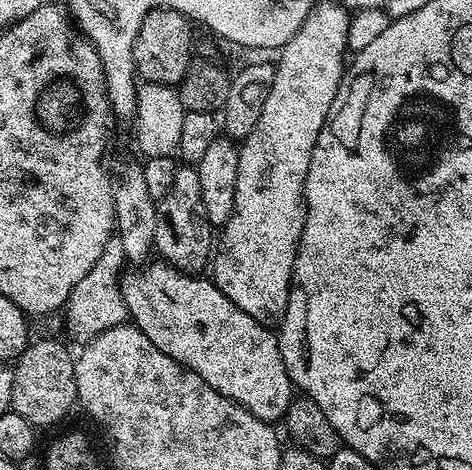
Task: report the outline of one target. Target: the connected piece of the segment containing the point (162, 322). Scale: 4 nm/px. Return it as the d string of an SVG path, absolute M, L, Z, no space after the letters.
M153 261L148 265L126 270L121 275L120 282L132 326L140 329L147 341L155 345L155 349L163 349L167 357L179 361L179 365L191 369L191 373L199 373L199 377L203 377L203 381L207 381L211 389L223 393L223 397L235 401L256 419L273 425L276 424L276 419L281 421L286 418L288 407L295 398L295 388L283 365L283 357L277 344L278 336L270 328L255 321L251 313L243 313L239 305L232 303L218 289L212 278L185 275L167 262Z

